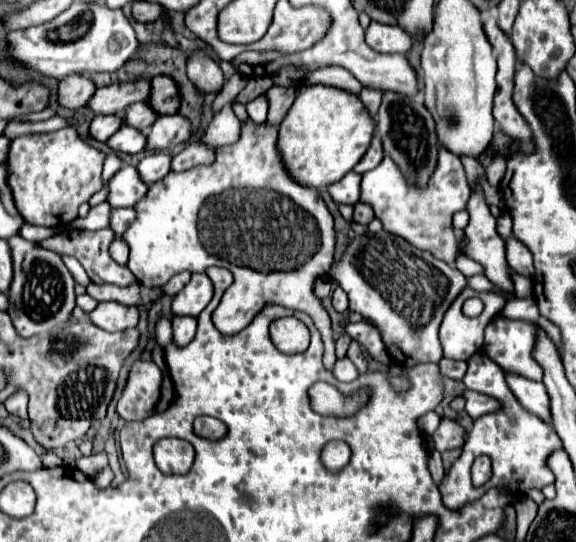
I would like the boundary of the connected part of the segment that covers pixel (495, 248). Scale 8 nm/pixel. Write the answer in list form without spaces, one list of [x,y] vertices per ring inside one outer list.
[[[473,192],[467,204],[471,216],[465,228],[463,252],[485,268],[485,276],[495,282],[505,292],[513,292],[511,270],[505,262],[505,240],[499,238],[495,230],[495,216],[489,212],[487,202],[481,192]]]

